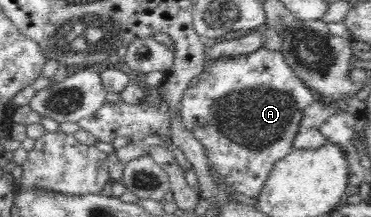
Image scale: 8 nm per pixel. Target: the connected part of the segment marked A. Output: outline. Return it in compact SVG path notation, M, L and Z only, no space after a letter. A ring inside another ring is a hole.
M259 49L250 55L206 63L203 71L193 77L187 87L187 93L181 99L177 114L183 124L203 144L208 164L216 177L226 180L226 185L236 192L249 197L259 197L273 165L294 150L293 141L299 133L299 123L303 113L314 101L315 93L307 87L293 71L293 63L279 51Z

